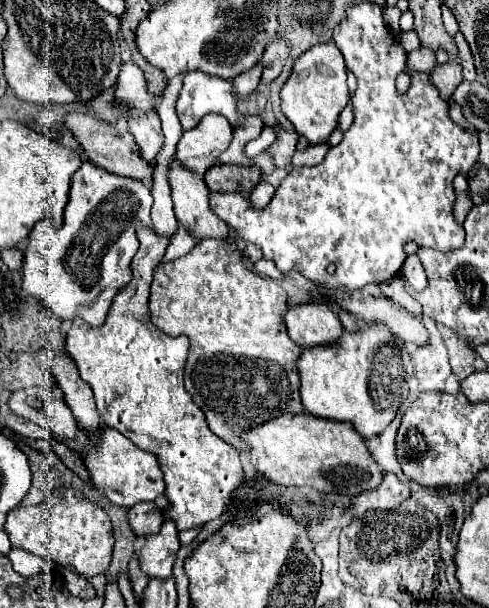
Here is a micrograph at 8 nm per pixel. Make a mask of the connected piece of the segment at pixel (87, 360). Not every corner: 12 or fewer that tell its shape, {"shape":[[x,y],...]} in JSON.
{"shape":[[144,226],[106,322],[66,350],[102,424],[158,458],[182,532],[244,476],[184,390],[188,338],[146,320],[170,242]]}

